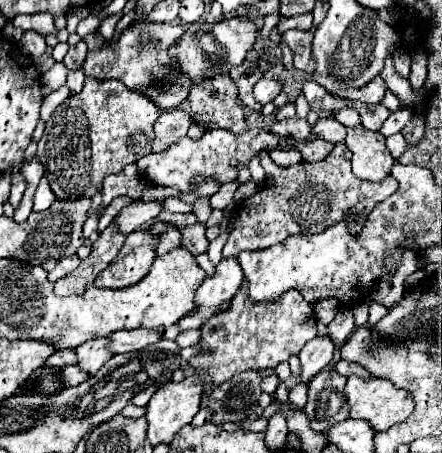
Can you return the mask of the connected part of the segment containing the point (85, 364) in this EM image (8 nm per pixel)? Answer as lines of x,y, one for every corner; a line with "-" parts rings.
96,338
96,340
88,340
84,344
80,344
74,352
78,356
78,362
76,366
88,374
88,376
94,376
102,364
106,364
110,360
110,352
108,352
108,340
106,338

